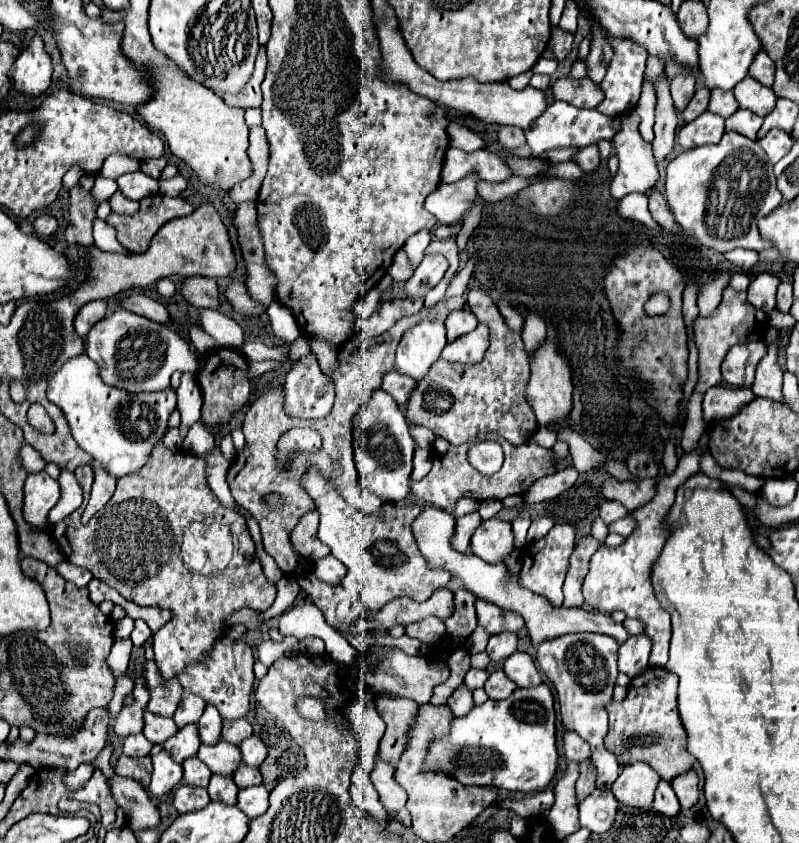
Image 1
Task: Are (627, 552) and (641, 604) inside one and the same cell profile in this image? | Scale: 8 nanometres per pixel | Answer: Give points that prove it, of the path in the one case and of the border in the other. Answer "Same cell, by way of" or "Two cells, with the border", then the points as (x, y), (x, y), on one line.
Same cell, by way of (631, 576), (638, 585)

